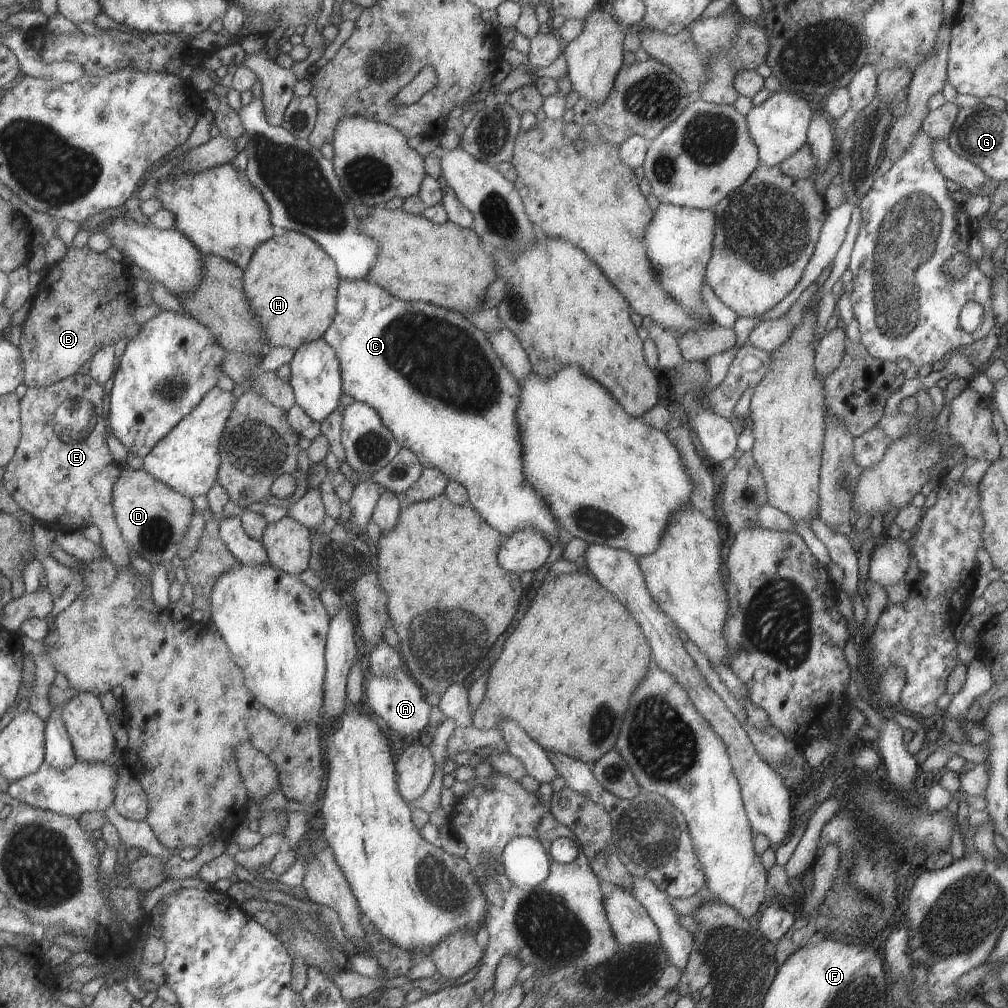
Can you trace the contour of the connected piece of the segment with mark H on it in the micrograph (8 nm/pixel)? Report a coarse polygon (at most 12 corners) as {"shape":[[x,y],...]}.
{"shape":[[287,229],[242,271],[270,347],[321,337],[336,311],[331,257]]}

